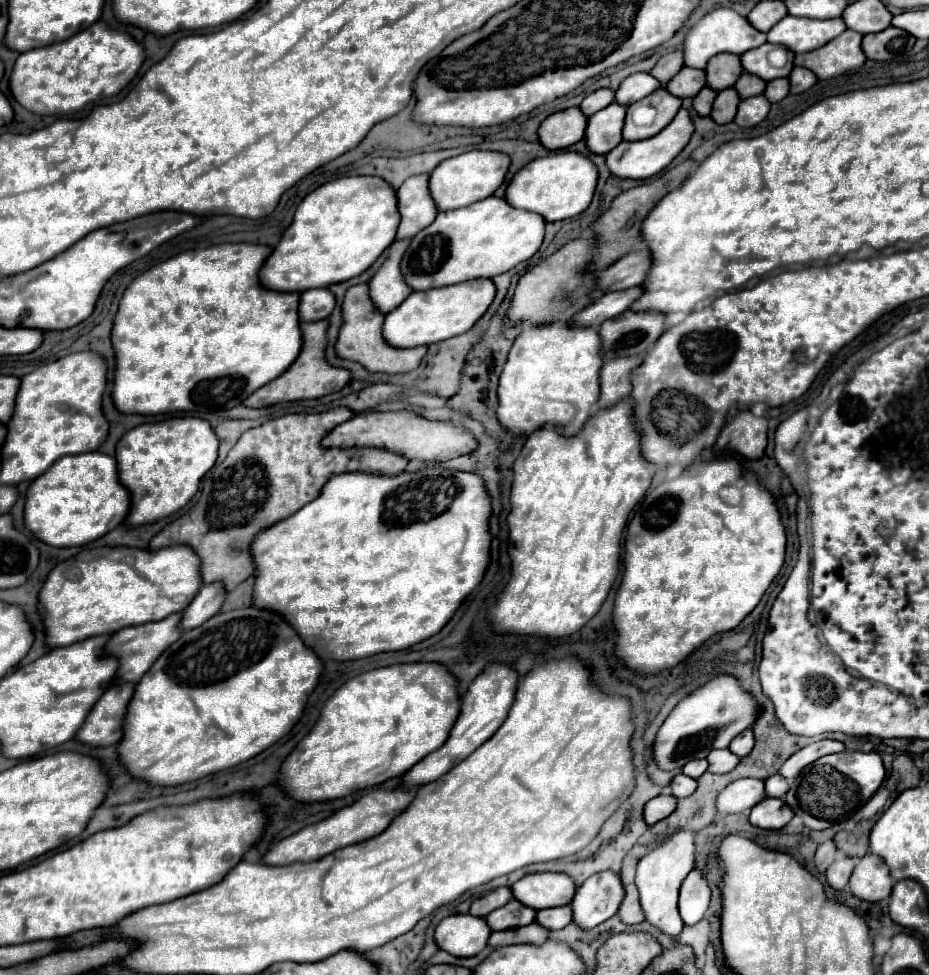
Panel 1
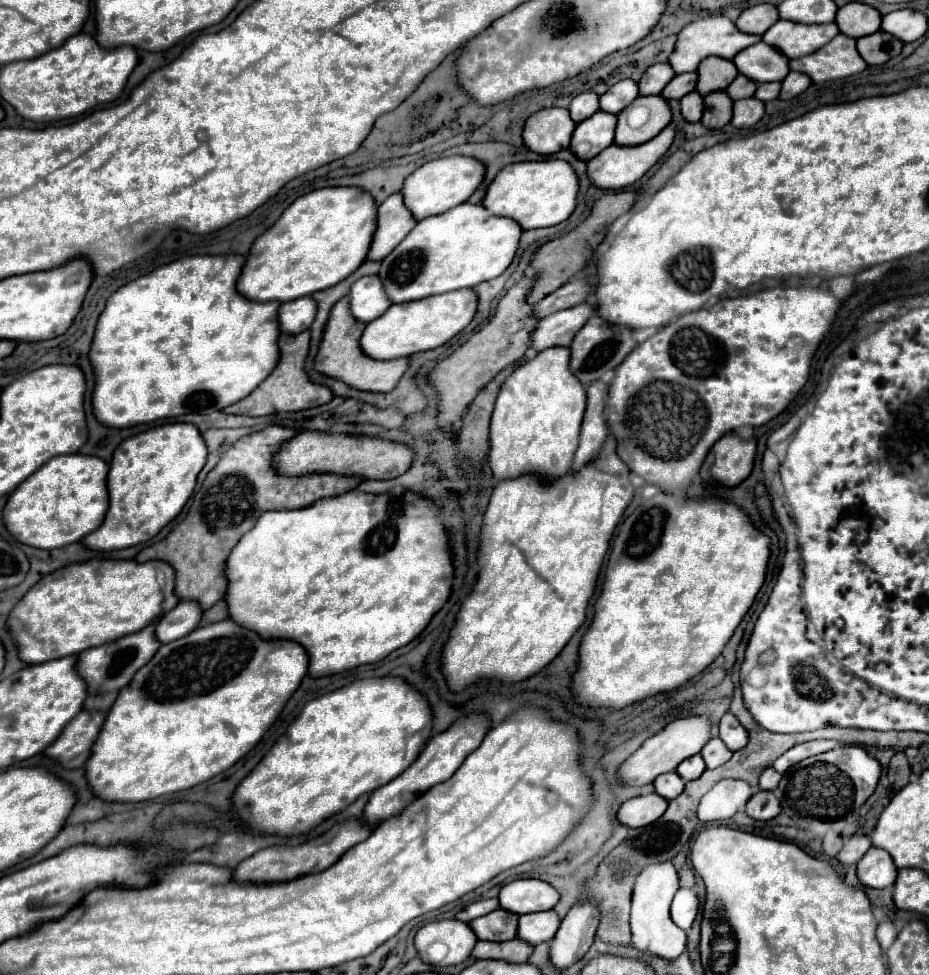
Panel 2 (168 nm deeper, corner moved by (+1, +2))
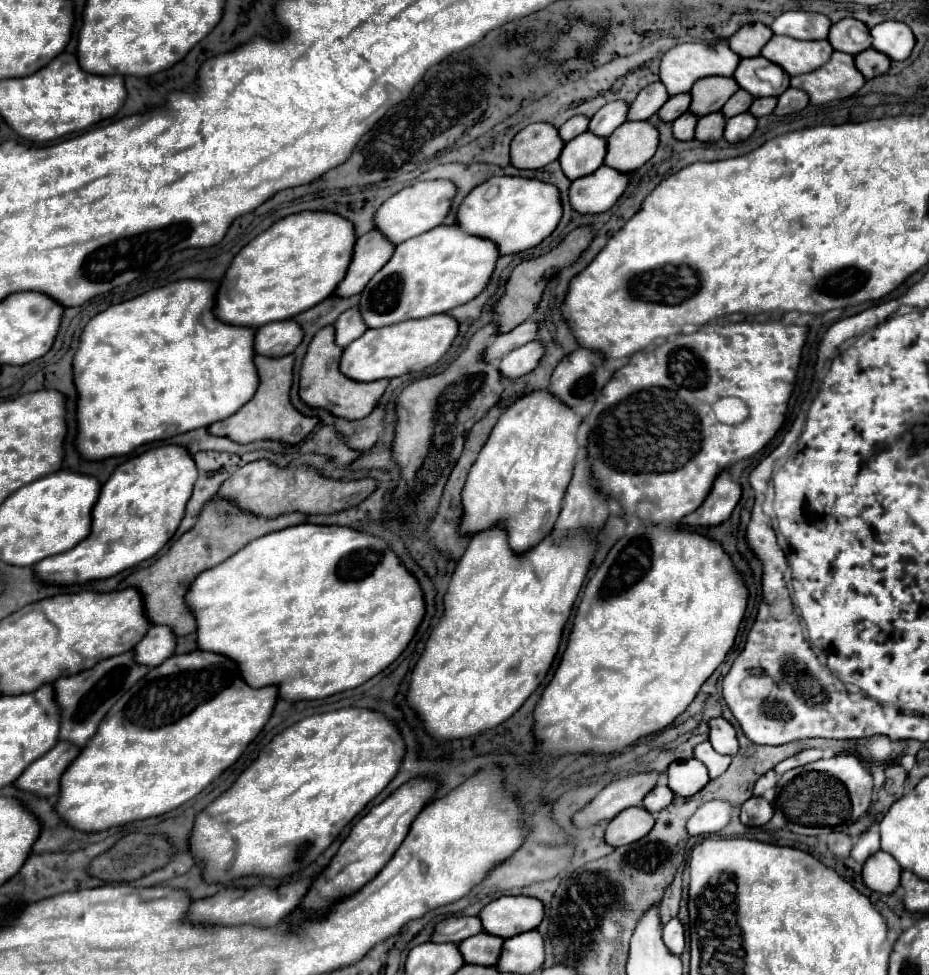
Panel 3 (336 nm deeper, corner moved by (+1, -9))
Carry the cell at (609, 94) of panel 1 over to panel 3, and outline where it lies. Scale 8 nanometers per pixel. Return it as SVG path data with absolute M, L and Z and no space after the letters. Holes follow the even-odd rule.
M577 114L577 116L569 118L569 120L559 128L559 134L561 134L563 142L569 142L569 140L573 140L575 136L583 134L587 128L589 128L589 118L583 116L583 114Z

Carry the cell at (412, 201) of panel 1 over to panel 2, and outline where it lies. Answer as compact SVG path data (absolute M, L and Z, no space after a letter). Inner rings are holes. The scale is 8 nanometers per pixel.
M393 193L383 205L377 207L377 227L367 253L367 261L381 261L385 255L389 255L401 243L401 239L407 237L415 223L417 221L403 205L401 193Z

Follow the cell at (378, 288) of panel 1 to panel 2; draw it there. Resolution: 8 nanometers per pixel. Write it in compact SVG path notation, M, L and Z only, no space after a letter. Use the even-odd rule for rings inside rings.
M375 275L361 277L349 291L349 309L361 323L369 323L375 317L381 317L389 309L389 305L391 303L383 293L381 281Z

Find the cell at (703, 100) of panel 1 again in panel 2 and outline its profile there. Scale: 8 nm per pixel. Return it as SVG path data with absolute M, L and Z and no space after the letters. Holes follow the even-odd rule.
M691 91L689 95L685 95L681 99L681 115L689 123L701 121L701 115L703 115L703 97L697 91Z

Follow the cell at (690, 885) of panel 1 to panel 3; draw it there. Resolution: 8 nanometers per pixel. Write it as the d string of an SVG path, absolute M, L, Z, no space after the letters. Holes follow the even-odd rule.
M673 918L673 920L669 920L663 926L663 940L665 940L665 944L667 944L667 948L671 952L675 952L675 954L683 952L683 946L685 946L685 928L683 928L679 918Z

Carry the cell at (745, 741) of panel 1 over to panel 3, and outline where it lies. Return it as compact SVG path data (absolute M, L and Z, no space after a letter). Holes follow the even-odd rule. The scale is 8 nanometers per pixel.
M713 718L709 722L709 742L711 746L719 752L719 754L727 754L727 756L735 756L739 752L739 742L737 742L737 734L735 728L723 720L723 718Z

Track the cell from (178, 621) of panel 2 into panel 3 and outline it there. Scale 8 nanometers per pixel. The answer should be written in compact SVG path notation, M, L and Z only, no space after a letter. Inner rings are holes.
M151 626L147 636L135 646L135 656L145 666L157 666L173 656L177 646L177 636L173 636L173 628Z

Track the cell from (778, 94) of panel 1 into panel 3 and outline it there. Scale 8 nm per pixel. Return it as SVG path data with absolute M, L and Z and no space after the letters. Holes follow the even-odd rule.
M755 98L753 104L751 104L751 108L749 108L749 112L753 116L761 118L761 116L771 114L775 110L775 106L777 106L777 98Z

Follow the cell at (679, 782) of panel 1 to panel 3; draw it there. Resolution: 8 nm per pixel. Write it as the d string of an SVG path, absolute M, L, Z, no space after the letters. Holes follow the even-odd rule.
M659 784L657 788L653 788L653 792L649 792L649 796L645 796L643 808L649 810L651 814L655 814L655 812L661 812L663 808L667 808L673 802L673 798L675 798L673 790L665 784Z

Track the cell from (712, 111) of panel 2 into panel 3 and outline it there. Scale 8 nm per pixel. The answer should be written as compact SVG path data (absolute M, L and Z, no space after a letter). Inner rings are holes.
M711 112L707 116L701 116L697 122L697 130L695 130L695 138L701 142L717 142L723 138L725 132L725 116L721 112Z

